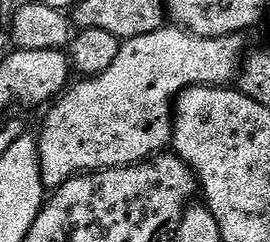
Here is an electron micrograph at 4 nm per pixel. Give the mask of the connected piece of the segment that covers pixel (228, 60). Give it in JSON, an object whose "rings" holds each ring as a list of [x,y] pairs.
{"rings":[[[163,27],[152,31],[152,35],[140,35],[131,41],[123,41],[120,55],[116,55],[108,71],[79,80],[79,85],[71,84],[64,93],[66,101],[58,99],[49,106],[50,114],[42,121],[42,134],[36,137],[43,185],[53,191],[79,173],[122,169],[169,150],[174,139],[174,103],[178,96],[191,85],[229,86],[242,61],[242,40],[238,35],[197,37],[181,27]]]}

